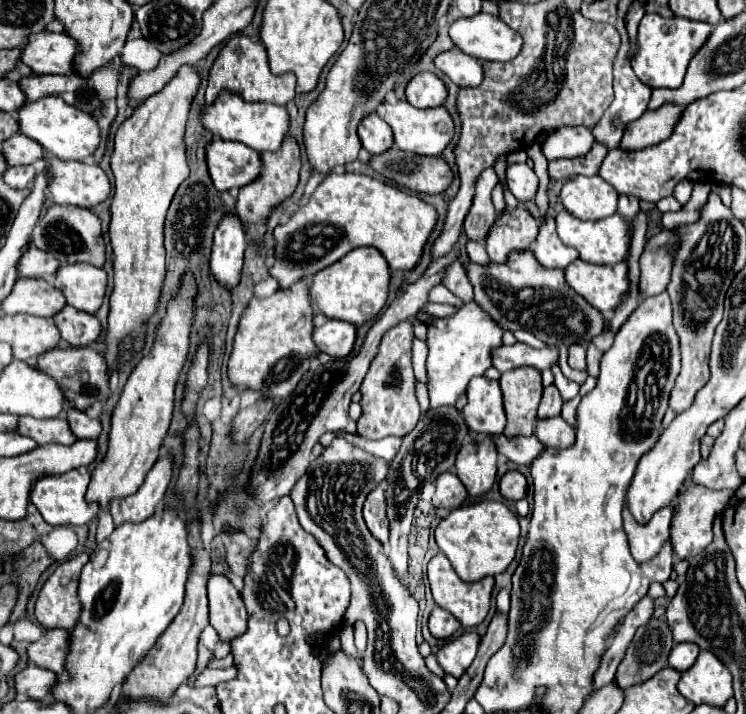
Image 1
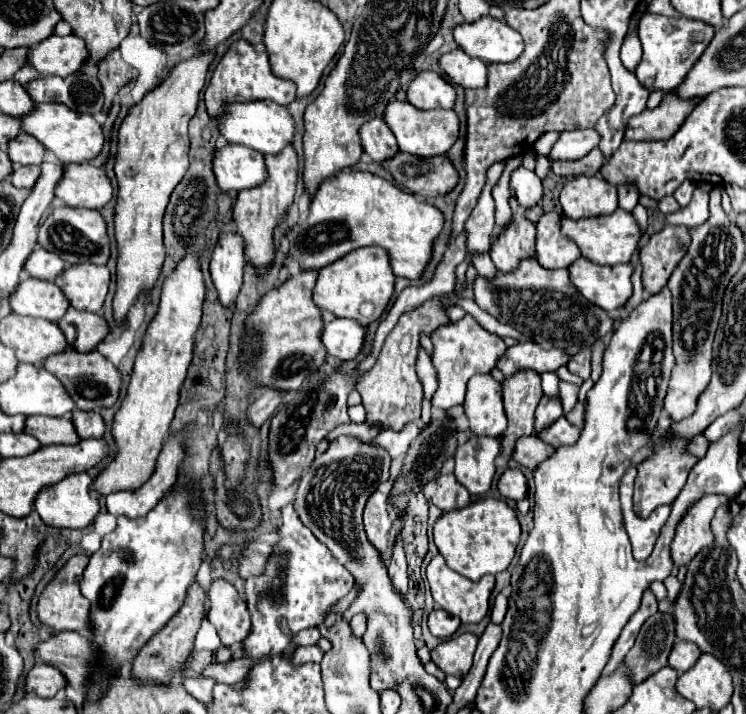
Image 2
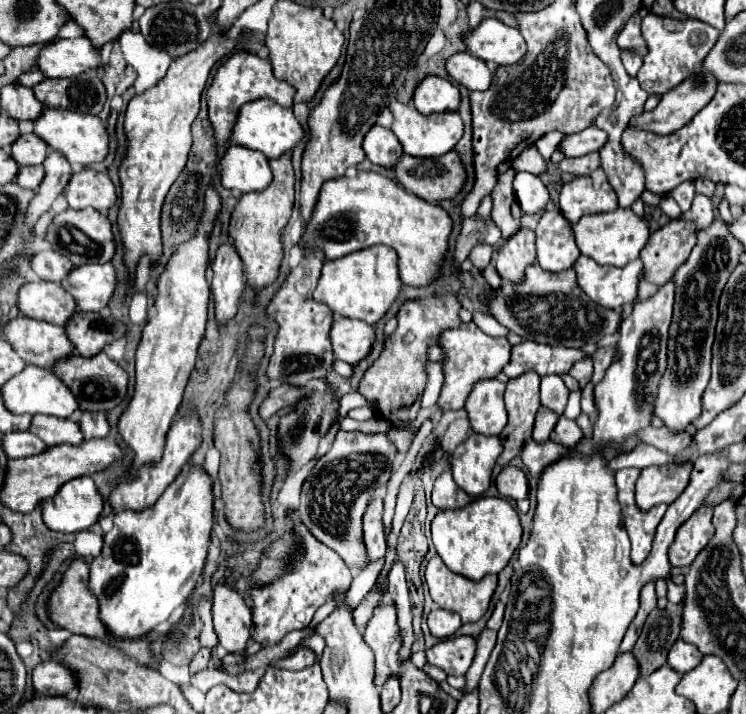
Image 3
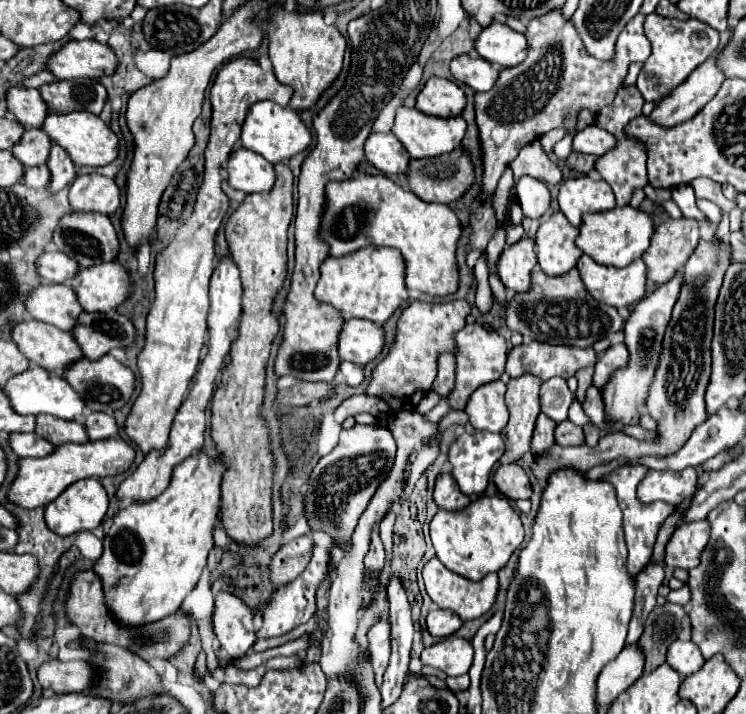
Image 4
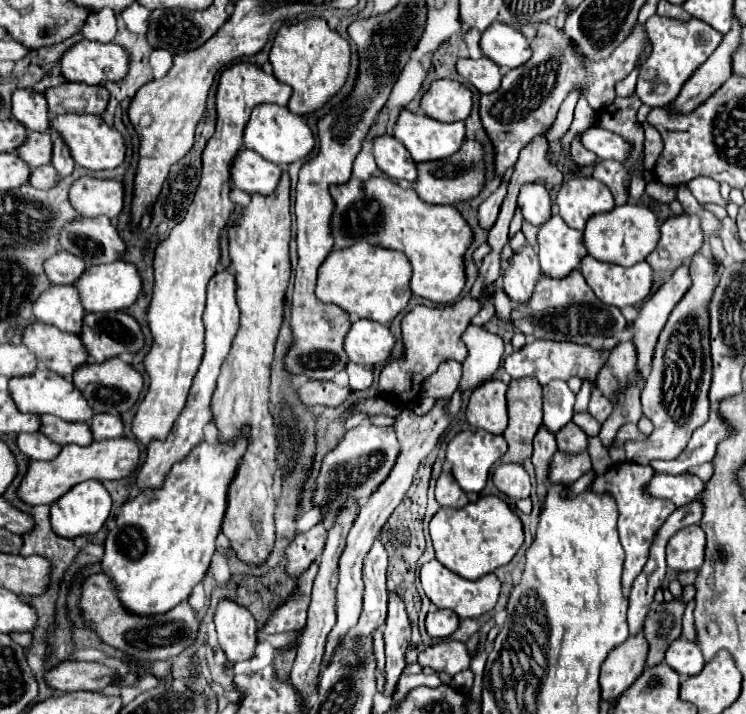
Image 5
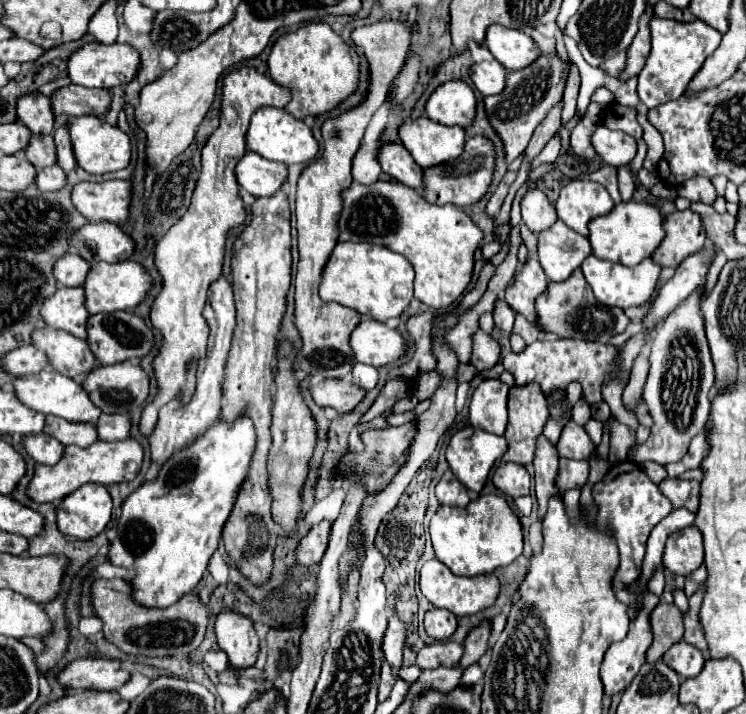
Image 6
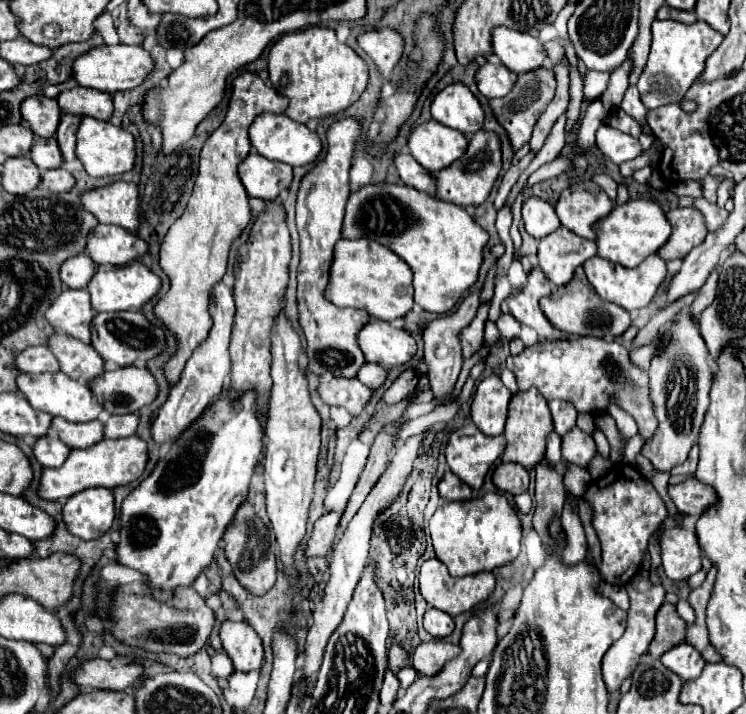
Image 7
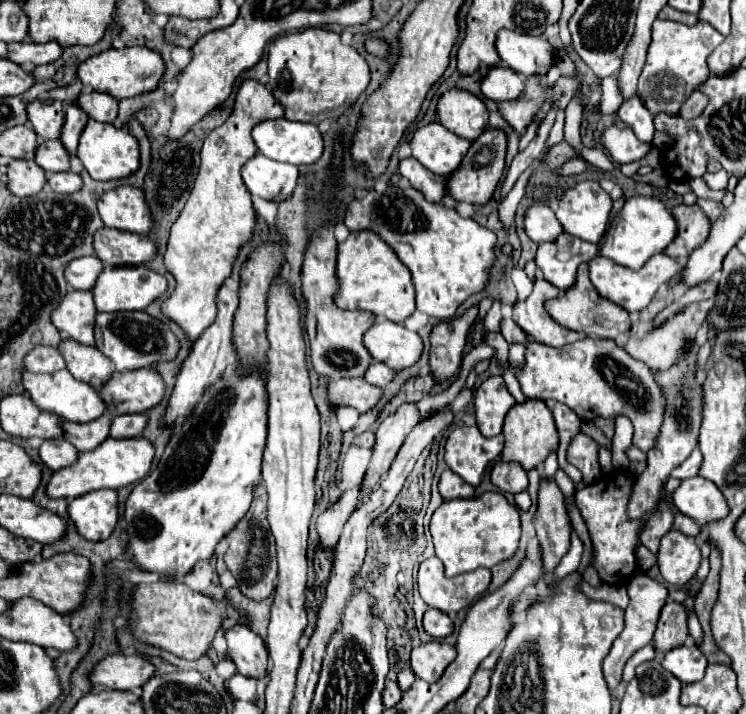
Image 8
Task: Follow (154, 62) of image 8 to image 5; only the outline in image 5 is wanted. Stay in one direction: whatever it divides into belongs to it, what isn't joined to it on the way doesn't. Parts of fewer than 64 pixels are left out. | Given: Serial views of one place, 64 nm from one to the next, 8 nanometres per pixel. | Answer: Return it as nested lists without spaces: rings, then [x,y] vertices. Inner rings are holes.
[[[82,40],[74,44],[60,60],[62,76],[68,82],[100,86],[122,80],[128,74],[128,52],[118,44],[100,44]]]

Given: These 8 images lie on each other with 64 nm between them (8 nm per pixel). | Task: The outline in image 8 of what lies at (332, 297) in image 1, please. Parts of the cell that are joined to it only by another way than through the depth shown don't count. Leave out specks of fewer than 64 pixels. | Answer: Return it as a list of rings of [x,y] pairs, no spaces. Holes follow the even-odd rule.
[[[350,232],[350,236],[338,244],[336,276],[340,280],[340,292],[336,296],[340,308],[370,310],[392,322],[404,322],[416,310],[410,270],[400,262],[396,252],[376,236],[376,232]]]

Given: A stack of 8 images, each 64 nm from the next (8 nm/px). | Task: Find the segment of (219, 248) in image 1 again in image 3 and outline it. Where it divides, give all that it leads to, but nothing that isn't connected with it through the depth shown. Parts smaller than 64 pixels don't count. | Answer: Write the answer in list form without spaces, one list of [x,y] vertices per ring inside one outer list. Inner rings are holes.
[[[232,244],[220,246],[216,260],[212,262],[212,296],[214,296],[214,318],[220,330],[236,316],[242,294],[244,294],[244,270],[242,260]]]

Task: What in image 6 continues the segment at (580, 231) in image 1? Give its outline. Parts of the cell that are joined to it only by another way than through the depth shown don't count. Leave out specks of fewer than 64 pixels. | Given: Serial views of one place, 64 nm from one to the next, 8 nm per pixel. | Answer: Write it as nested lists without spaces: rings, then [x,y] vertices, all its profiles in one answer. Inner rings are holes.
[[[620,202],[612,208],[612,212],[594,218],[588,228],[590,228],[590,244],[592,244],[592,254],[596,258],[608,260],[608,262],[620,262],[624,266],[636,266],[644,258],[652,256],[652,252],[658,248],[658,244],[664,240],[664,218],[658,212],[656,206],[650,206],[646,202]]]

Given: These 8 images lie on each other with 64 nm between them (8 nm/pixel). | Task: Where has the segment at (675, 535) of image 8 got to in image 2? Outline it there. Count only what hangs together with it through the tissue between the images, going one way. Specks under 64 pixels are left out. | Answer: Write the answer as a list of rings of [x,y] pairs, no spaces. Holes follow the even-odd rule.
[[[710,494],[698,500],[684,520],[676,526],[674,542],[670,544],[672,562],[676,566],[686,566],[702,548],[710,546],[714,540],[714,534],[710,530],[710,520],[718,506],[726,504],[728,498],[722,494]]]

